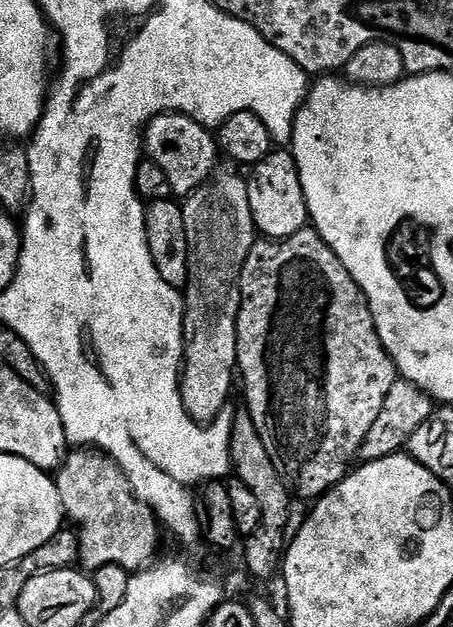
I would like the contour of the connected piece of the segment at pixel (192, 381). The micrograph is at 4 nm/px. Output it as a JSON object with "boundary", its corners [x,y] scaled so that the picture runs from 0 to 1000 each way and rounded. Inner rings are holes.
{"boundary":[[[479,265],[468,274],[468,281],[444,297],[430,300],[419,311],[404,321],[406,346],[411,348],[411,386],[415,388],[415,450],[402,461],[406,474],[406,577],[397,595],[397,627],[402,628],[402,641],[411,648],[417,660],[433,668],[439,676],[464,676],[479,670],[497,656],[494,651],[503,644],[503,630],[512,625],[512,604],[519,608],[525,600],[525,582],[521,579],[521,566],[525,565],[525,501],[530,499],[530,439],[534,437],[534,424],[543,418],[543,411],[552,405],[552,399],[565,391],[570,372],[565,356],[556,346],[552,335],[552,309],[547,308],[547,289],[534,279],[528,281],[523,270],[512,265]]]}

